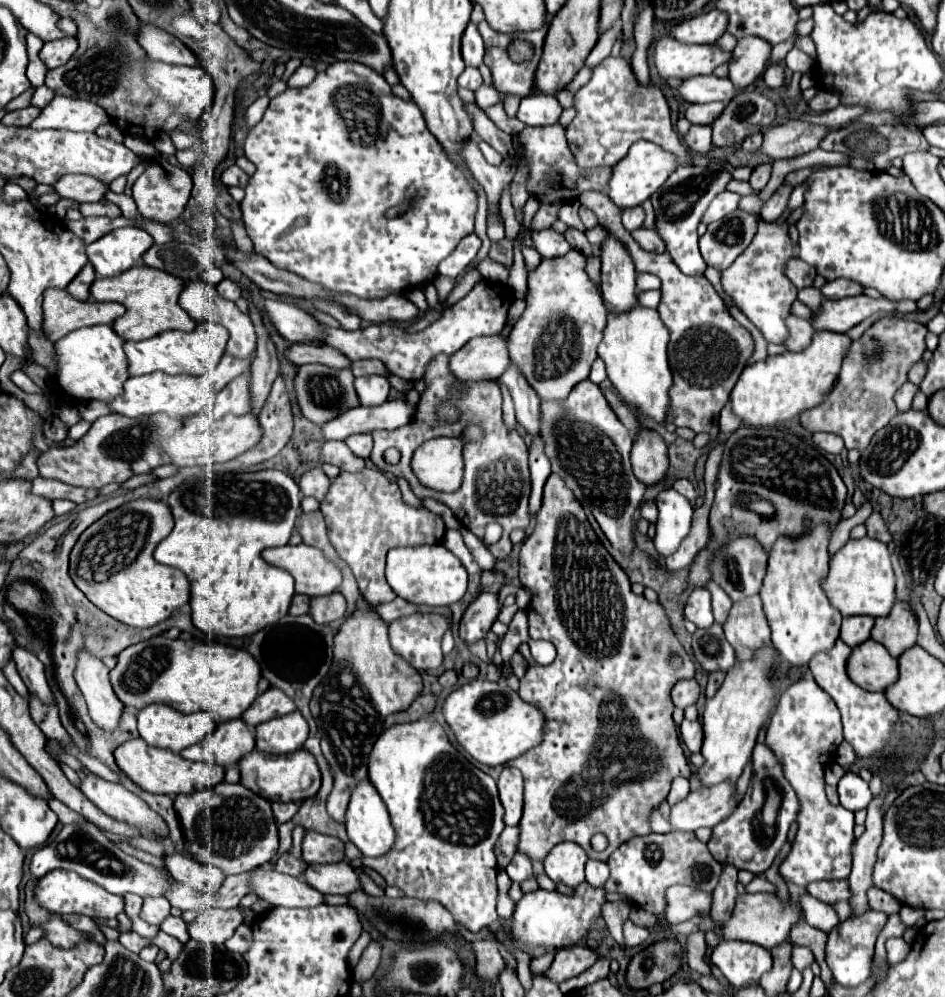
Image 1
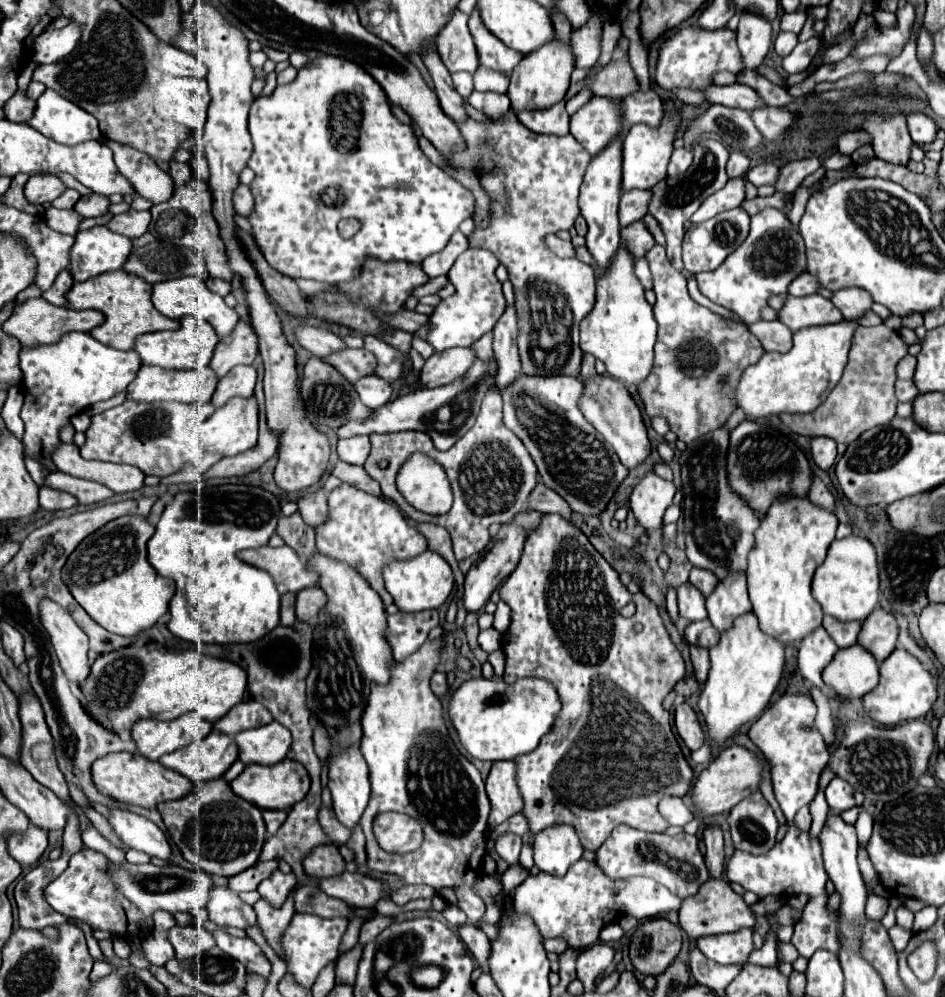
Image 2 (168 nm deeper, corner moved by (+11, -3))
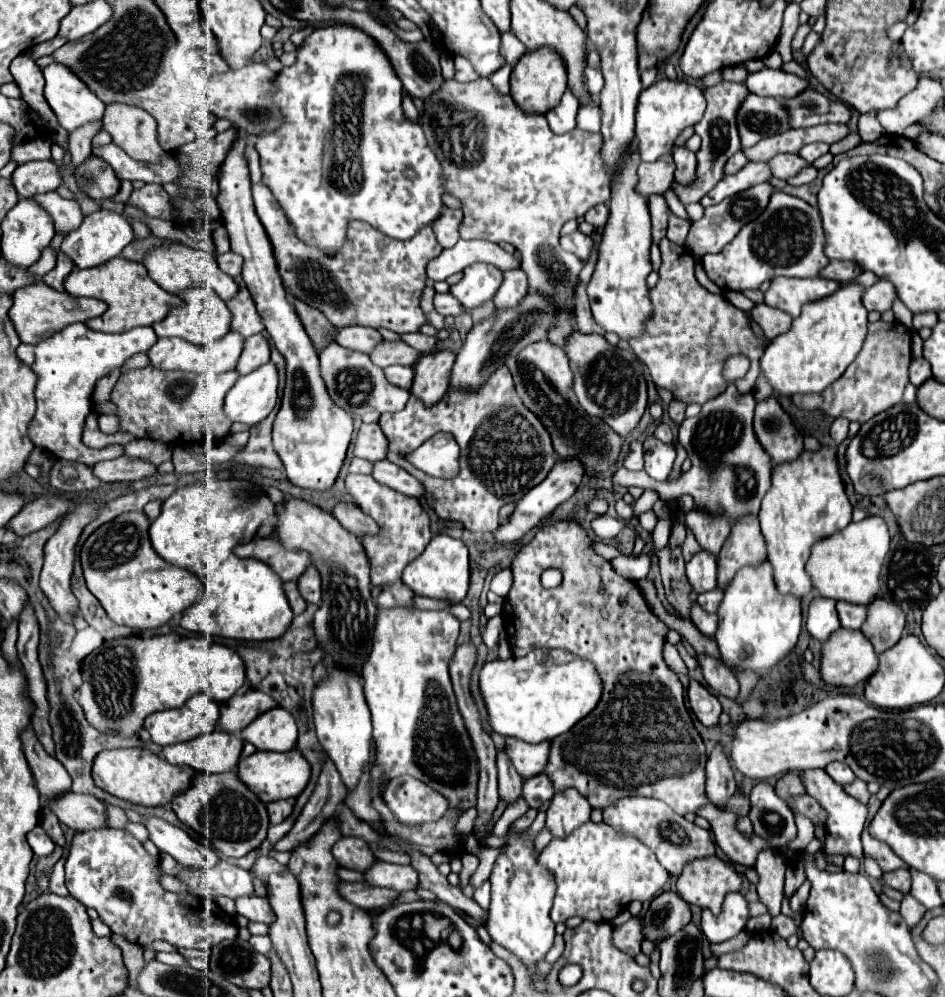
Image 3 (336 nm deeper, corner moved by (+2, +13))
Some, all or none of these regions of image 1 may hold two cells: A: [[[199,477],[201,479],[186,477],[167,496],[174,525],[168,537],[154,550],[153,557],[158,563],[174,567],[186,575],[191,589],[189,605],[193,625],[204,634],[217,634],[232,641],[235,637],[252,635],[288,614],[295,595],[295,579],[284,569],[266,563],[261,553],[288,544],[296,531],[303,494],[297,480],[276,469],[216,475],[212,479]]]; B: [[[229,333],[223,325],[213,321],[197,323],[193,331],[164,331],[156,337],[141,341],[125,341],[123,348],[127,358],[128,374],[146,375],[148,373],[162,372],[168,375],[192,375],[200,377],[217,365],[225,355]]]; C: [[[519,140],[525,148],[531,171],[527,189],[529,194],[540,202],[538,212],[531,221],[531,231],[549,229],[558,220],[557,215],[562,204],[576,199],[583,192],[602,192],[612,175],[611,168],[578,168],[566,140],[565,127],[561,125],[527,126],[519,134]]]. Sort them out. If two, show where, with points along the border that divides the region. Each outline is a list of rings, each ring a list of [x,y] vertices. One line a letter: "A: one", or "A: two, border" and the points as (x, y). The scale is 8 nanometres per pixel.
A: one
B: one
C: one

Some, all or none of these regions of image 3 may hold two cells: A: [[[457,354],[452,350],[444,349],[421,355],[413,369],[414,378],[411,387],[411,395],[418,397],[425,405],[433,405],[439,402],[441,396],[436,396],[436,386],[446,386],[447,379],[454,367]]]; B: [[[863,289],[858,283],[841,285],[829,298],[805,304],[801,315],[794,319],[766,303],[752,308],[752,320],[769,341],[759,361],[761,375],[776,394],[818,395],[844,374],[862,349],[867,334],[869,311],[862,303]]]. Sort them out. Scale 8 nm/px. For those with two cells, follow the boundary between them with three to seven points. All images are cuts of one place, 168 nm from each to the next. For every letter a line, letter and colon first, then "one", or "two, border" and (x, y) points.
A: one
B: two, border (793, 319), (791, 326), (785, 332), (768, 340)

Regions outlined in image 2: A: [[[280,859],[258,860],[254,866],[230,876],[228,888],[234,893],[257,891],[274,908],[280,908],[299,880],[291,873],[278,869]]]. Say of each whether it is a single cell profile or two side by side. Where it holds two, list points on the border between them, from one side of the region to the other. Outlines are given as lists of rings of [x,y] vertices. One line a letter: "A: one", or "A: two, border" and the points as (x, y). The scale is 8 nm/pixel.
A: two, border (277, 869), (257, 885), (257, 890)

